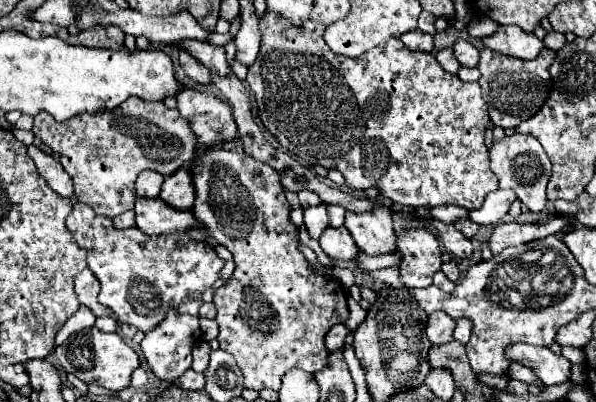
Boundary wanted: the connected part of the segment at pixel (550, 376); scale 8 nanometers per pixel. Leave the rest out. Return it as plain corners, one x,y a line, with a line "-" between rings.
518,343
508,349
508,357
512,361
520,361
526,367
530,367
544,381
544,385
564,383
572,375
572,363
546,347
532,347

